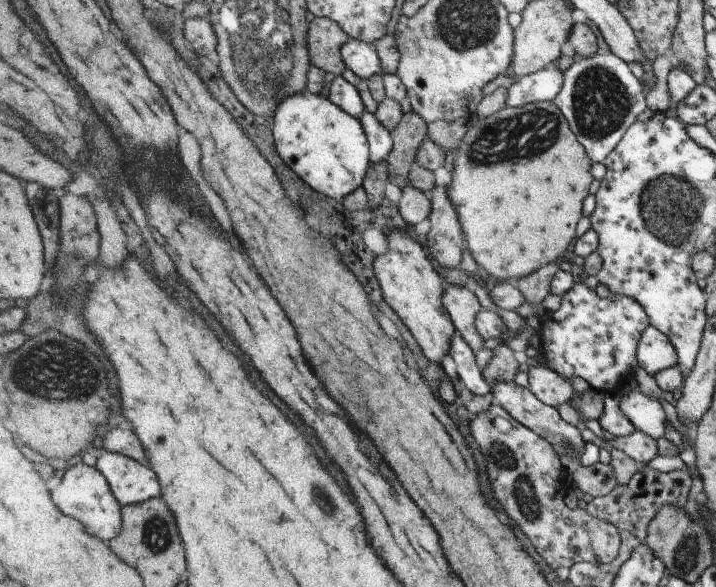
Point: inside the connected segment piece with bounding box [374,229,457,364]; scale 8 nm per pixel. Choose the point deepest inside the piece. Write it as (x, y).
(411, 285)

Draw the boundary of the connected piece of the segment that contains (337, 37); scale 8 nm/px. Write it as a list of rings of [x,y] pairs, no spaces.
[[[315,16],[309,23],[312,64],[334,75],[342,75],[347,68],[342,48],[350,42],[350,34],[329,17]]]

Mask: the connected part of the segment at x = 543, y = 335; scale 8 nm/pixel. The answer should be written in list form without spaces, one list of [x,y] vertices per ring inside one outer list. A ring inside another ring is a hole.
[[[582,282],[575,283],[573,288],[563,297],[559,309],[551,313],[547,312],[541,317],[541,322],[539,349],[547,358],[547,365],[565,378],[570,379],[574,376],[584,378],[591,388],[606,393],[618,392],[625,383],[631,381],[637,368],[641,367],[638,361],[638,346],[643,331],[651,325],[650,316],[638,300],[615,293],[601,298],[595,289],[587,288]]]

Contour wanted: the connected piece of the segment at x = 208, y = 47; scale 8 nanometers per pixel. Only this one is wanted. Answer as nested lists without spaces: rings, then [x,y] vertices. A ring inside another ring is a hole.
[[[190,18],[185,20],[183,26],[184,35],[189,46],[199,54],[215,56],[213,52],[218,50],[218,36],[216,35],[213,22],[206,18]]]

